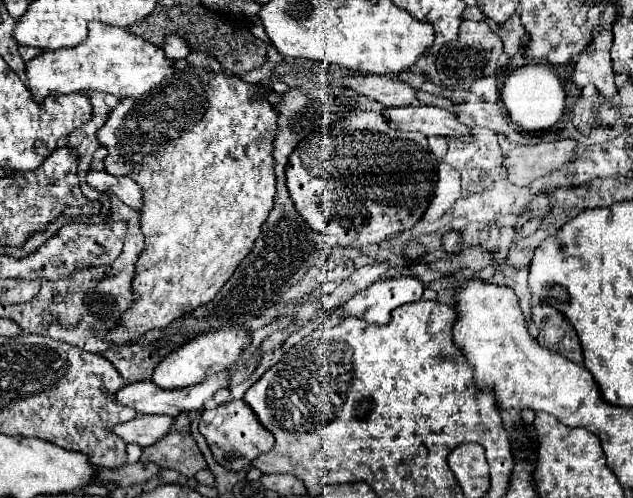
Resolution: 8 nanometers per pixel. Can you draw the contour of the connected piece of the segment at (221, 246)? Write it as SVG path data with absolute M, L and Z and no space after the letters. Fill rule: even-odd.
M188 67L164 79L140 99L124 97L120 105L108 113L106 123L96 133L98 141L108 149L108 157L104 159L106 171L112 175L128 175L140 183L144 191L140 229L146 239L146 249L138 259L134 277L136 303L122 315L118 329L106 335L108 341L116 345L136 341L140 333L166 327L184 313L190 313L190 309L212 301L216 289L234 275L240 261L252 251L262 223L274 207L278 187L272 155L278 133L278 111L268 101L256 99L256 95L270 91L272 89L262 83L242 81L240 75ZM158 103L166 103L166 131L158 127Z

